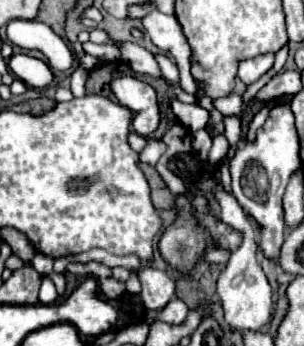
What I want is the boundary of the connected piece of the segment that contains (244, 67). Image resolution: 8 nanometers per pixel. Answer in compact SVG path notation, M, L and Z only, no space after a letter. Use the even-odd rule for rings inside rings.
M262 54L262 56L256 56L256 58L244 60L238 66L238 78L246 84L252 84L262 74L266 74L272 66L274 66L274 54Z

